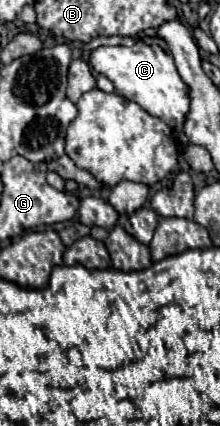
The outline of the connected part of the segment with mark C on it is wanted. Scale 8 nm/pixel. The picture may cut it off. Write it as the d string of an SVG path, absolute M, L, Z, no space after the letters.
M142 37L132 47L98 47L90 53L90 65L96 73L106 75L116 85L118 95L124 95L126 99L138 103L150 115L156 115L164 123L170 123L174 131L182 131L190 99L164 39Z

